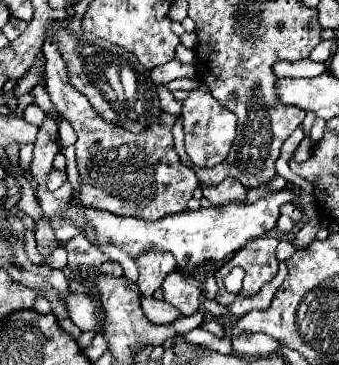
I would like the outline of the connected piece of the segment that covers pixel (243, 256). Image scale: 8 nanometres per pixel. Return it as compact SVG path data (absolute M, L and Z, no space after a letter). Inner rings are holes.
M259 237L247 243L241 251L237 251L217 273L217 285L219 285L219 295L217 301L225 307L229 307L237 297L251 297L255 295L265 283L269 283L277 275L277 259L275 259L275 249L279 245L279 239L275 237ZM233 267L241 267L245 271L243 287L239 293L229 293L223 287L223 279L231 273Z

